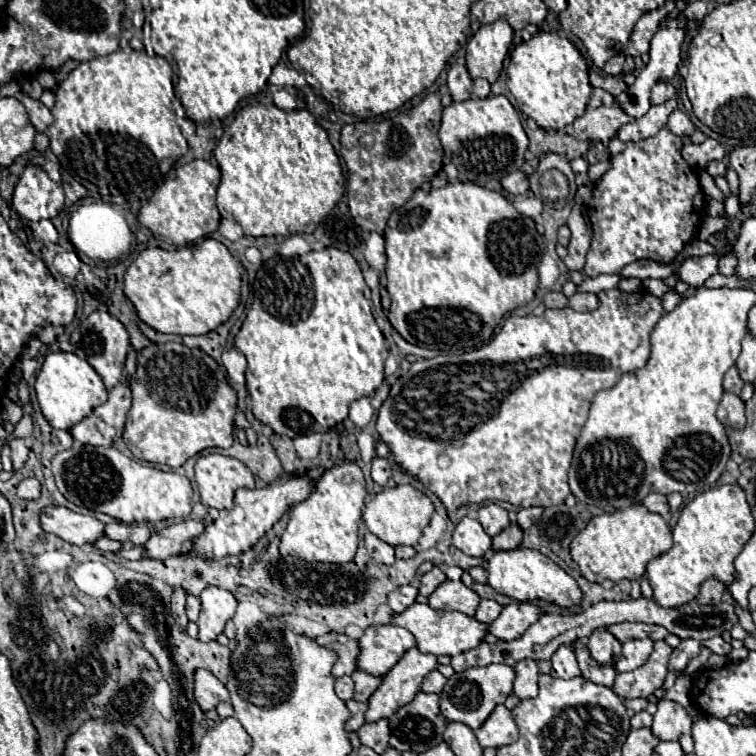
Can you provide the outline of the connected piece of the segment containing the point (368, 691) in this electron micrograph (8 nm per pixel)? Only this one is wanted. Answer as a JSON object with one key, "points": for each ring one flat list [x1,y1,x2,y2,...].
{"points":[[356,669,352,673,352,679,356,683,356,691,354,691,354,699,356,701,368,701,370,695,378,689,378,685,382,681,380,677,374,677,374,675,370,675,366,671,360,671,360,669]]}

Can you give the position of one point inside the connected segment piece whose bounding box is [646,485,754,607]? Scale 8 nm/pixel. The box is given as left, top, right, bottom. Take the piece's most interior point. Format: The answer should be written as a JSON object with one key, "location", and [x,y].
{"location":[712,529]}

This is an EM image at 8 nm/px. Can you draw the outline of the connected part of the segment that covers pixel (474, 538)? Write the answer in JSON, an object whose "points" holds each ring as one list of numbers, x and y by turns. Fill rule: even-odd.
{"points":[[464,517,464,519,460,519,460,523,456,525,456,529,452,533,452,543,466,555,484,557,484,553,492,547,492,537,488,537,484,533,478,519]]}

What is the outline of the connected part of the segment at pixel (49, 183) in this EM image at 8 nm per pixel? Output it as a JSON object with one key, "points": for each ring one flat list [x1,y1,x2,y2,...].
{"points":[[28,163,14,187,10,205,28,221,56,217,64,207,64,191,62,185,54,183,40,165]]}

